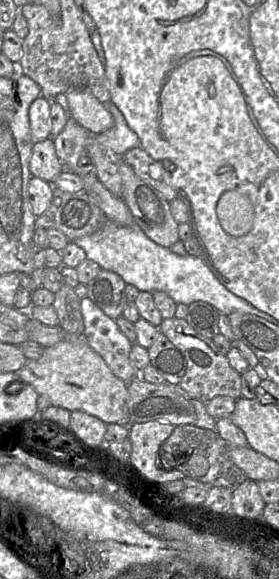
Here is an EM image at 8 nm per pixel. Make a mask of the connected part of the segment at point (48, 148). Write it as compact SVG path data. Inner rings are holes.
M49 137L46 140L34 142L29 170L32 176L45 180L51 185L63 172L63 164L55 151L54 138Z

